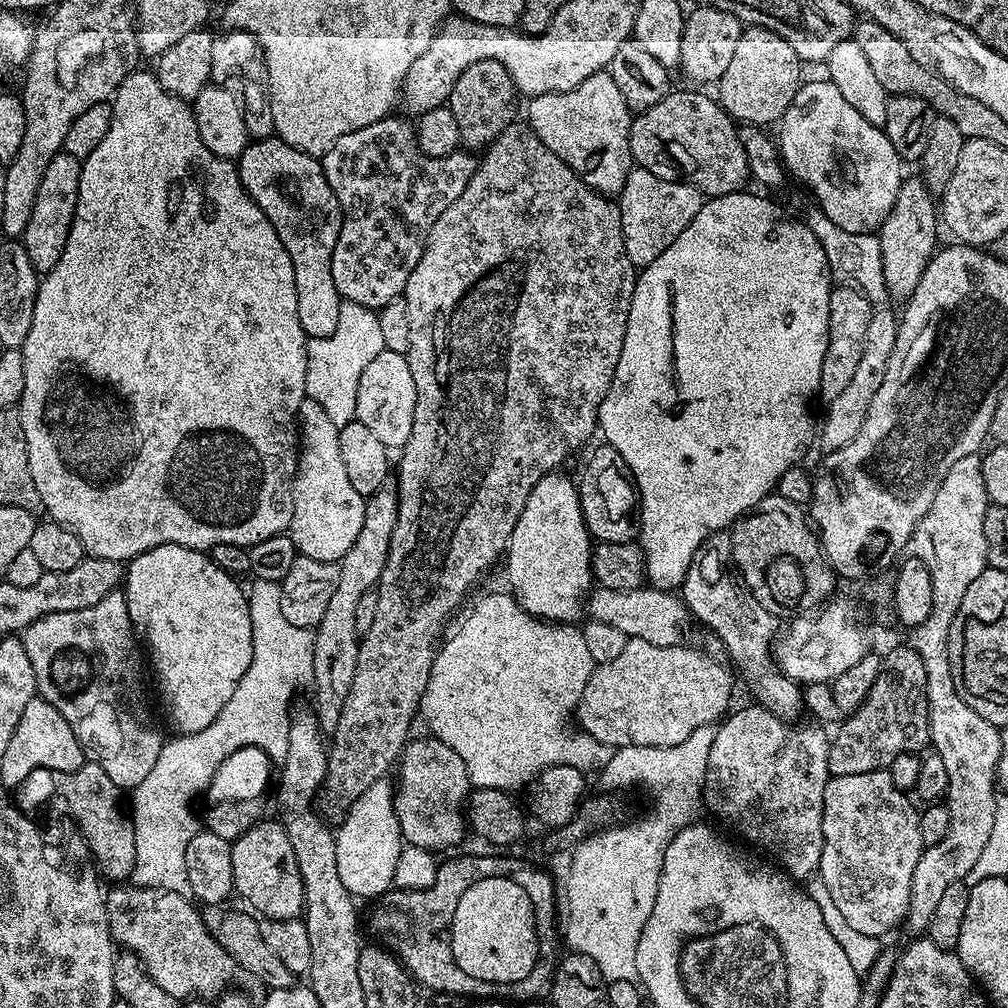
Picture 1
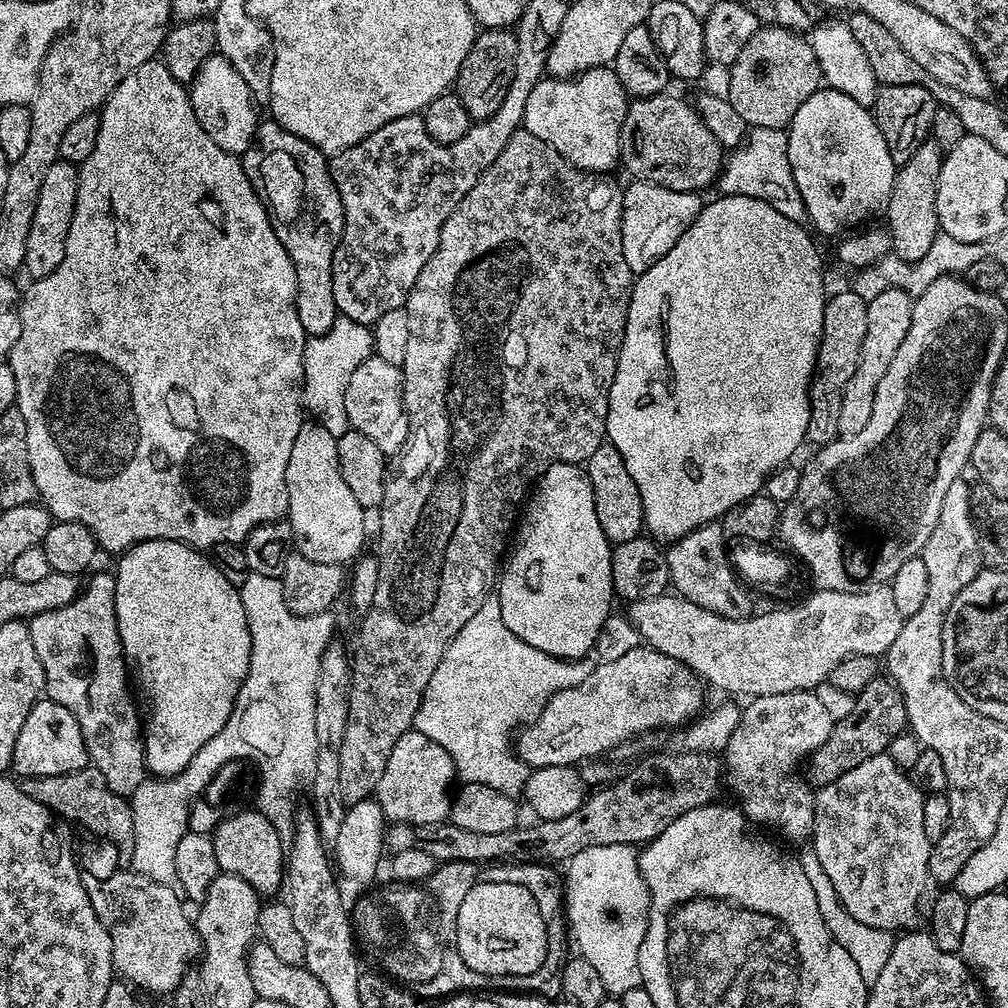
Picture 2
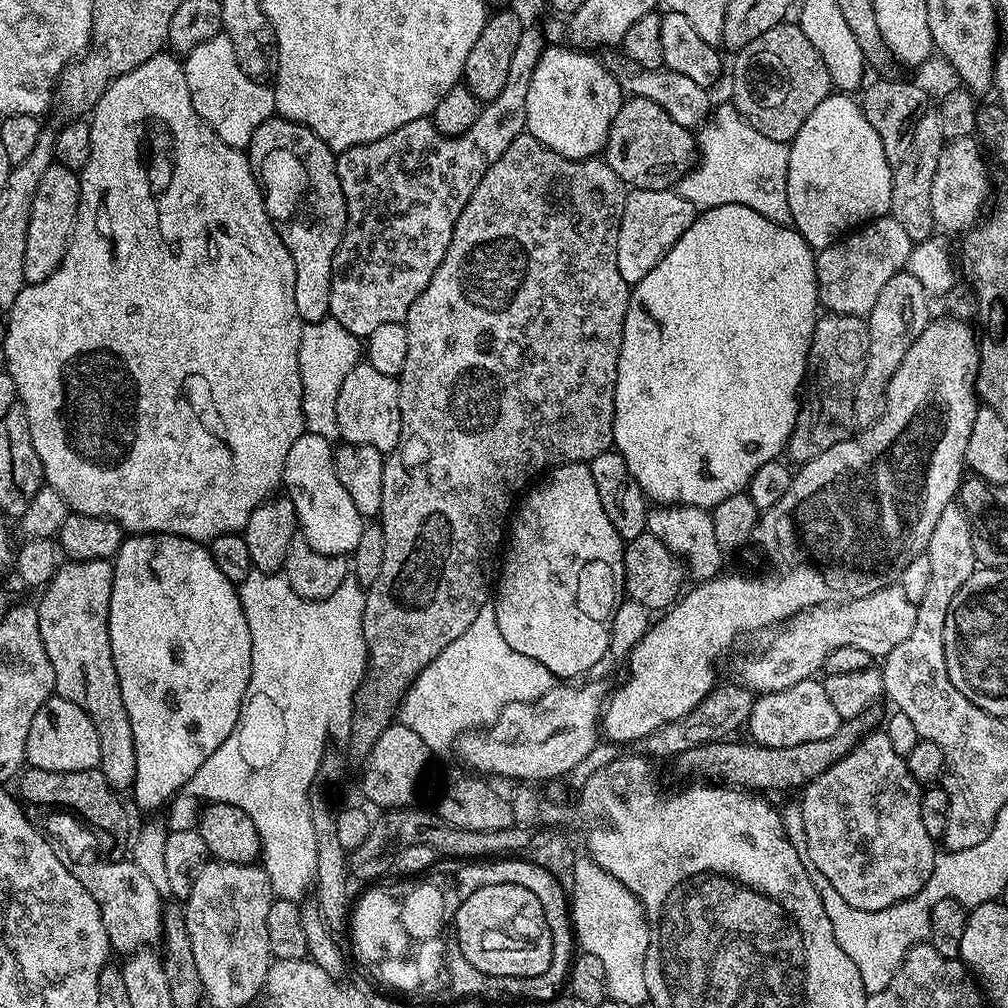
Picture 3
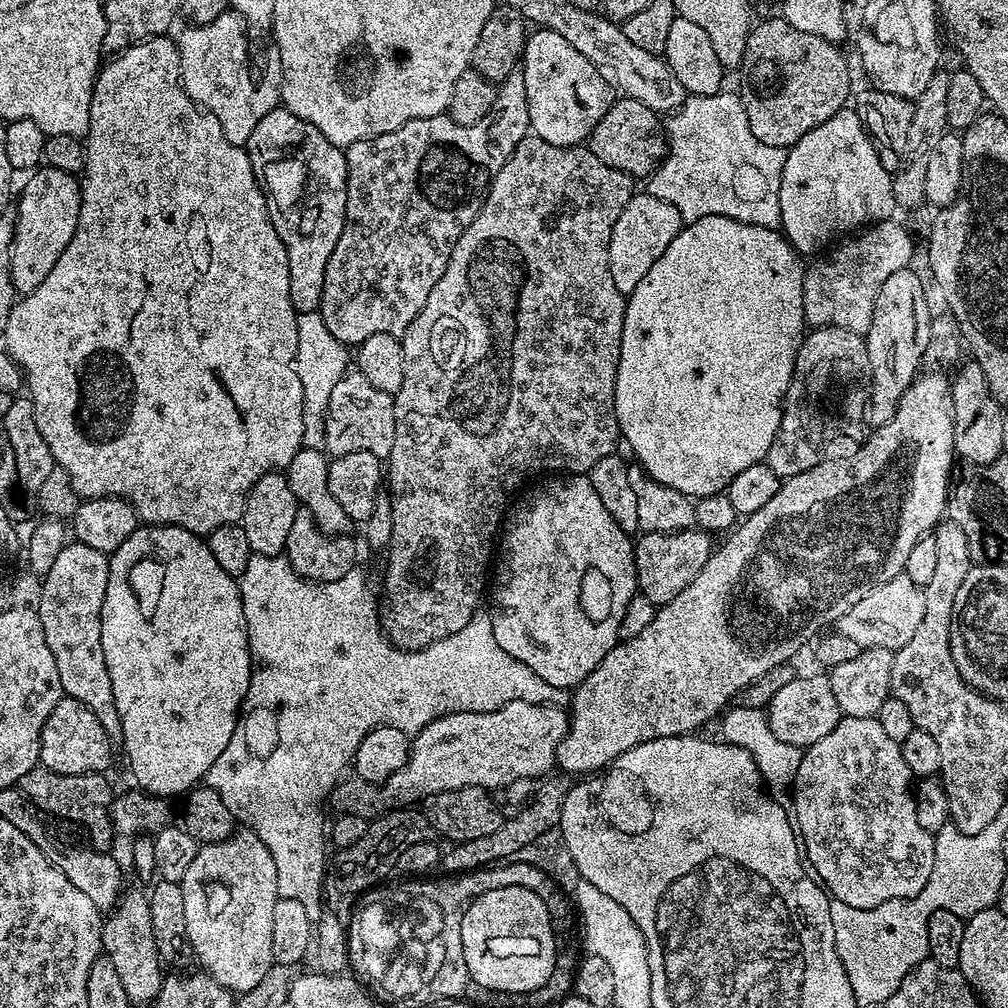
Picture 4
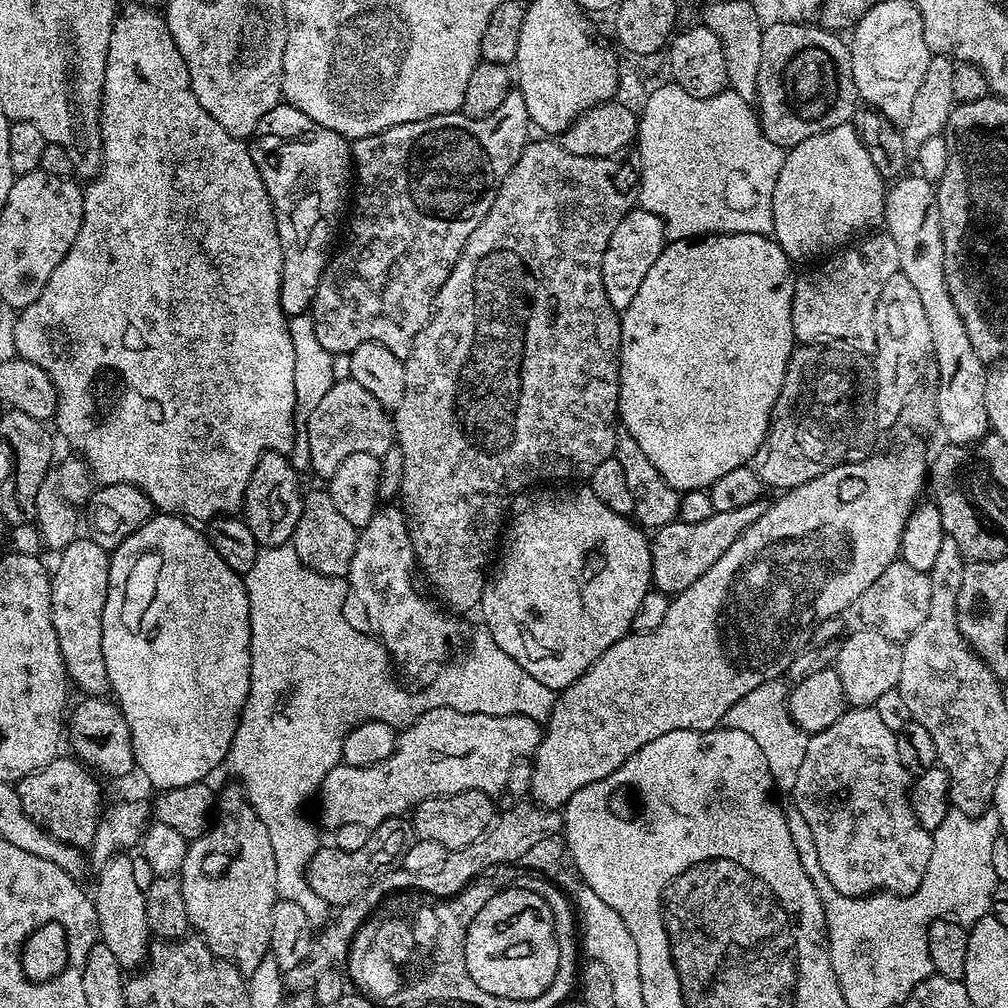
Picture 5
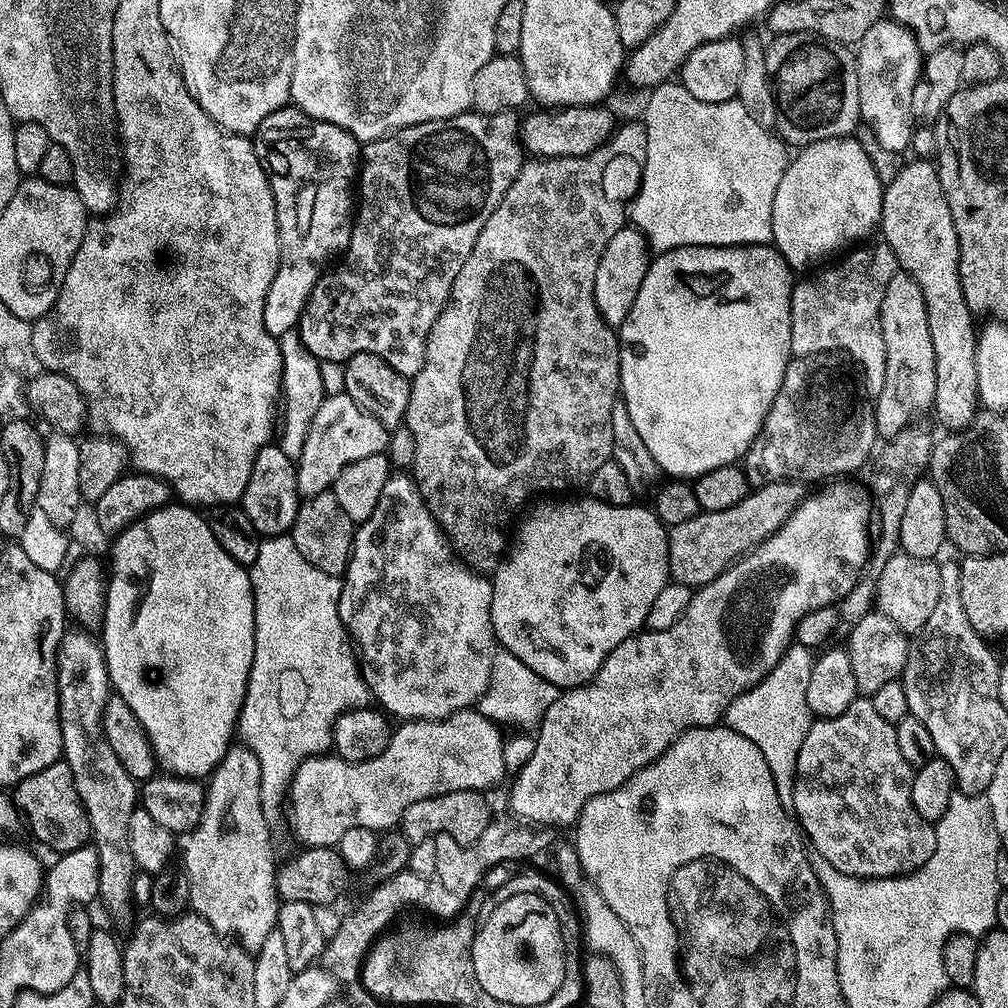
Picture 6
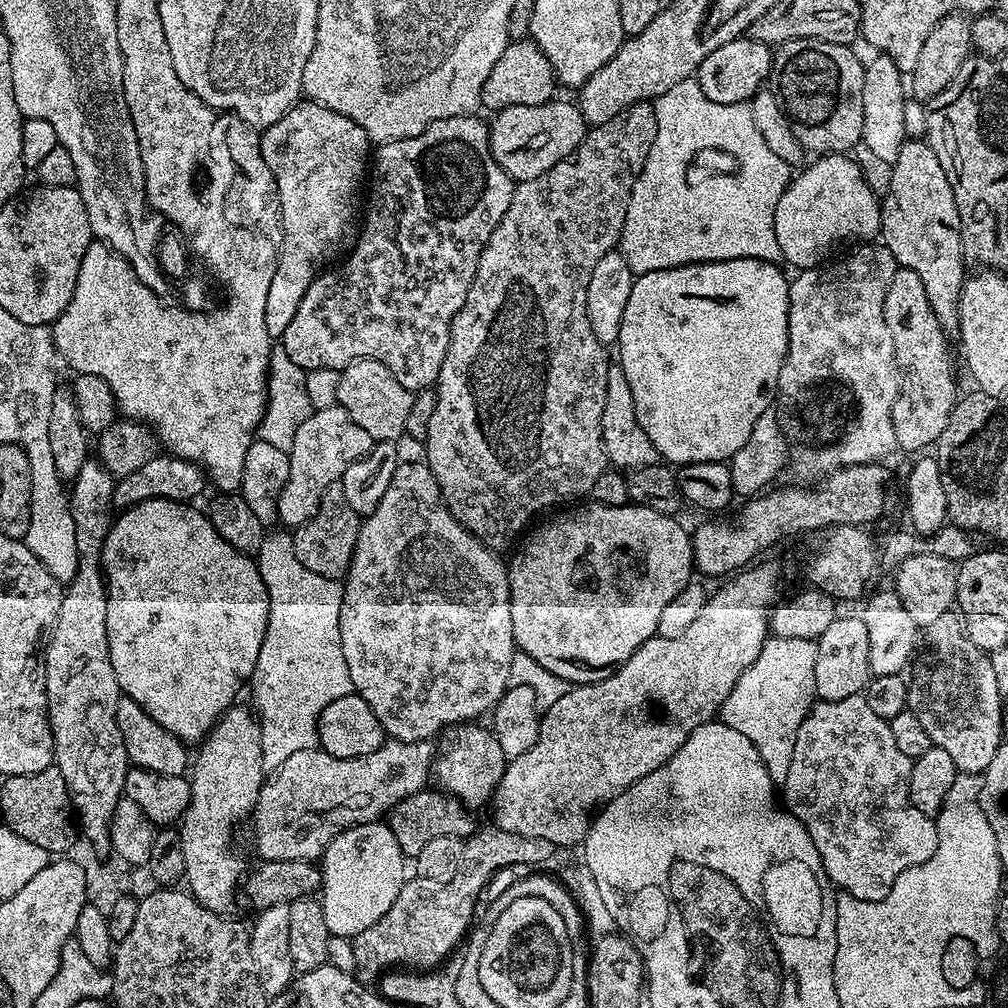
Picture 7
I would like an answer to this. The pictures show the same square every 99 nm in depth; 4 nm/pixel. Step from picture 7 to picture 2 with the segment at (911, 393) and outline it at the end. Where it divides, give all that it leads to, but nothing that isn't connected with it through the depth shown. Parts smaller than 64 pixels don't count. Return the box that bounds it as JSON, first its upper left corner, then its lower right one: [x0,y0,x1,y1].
[838,288,914,436]

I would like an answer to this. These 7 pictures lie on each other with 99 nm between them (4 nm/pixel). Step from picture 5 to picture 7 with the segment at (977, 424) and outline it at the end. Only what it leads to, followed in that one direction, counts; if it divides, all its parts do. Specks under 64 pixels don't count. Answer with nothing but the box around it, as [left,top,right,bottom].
[880,139,966,337]

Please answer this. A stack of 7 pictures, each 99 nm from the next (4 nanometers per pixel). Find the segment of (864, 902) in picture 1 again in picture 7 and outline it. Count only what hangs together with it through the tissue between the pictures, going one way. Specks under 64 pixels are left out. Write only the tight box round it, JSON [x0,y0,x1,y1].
[782,694,938,900]

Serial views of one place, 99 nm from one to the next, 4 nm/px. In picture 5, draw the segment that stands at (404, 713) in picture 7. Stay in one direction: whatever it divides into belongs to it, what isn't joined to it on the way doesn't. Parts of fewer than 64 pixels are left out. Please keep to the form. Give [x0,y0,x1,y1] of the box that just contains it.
[346,506,460,669]

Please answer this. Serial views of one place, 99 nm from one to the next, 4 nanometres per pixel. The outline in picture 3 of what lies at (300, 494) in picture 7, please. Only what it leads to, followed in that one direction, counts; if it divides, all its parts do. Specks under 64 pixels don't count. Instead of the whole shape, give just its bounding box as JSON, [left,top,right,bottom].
[338,362,400,453]

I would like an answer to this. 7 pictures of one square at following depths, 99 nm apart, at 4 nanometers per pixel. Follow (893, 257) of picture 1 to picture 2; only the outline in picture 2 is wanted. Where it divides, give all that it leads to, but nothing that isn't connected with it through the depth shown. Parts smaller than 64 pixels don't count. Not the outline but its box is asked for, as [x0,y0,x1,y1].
[886,138,942,262]

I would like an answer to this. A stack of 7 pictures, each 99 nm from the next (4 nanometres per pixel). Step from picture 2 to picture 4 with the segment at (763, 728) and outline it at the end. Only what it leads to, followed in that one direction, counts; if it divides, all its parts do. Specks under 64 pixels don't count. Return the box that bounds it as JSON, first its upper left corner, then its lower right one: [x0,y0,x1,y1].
[766,675,842,750]

